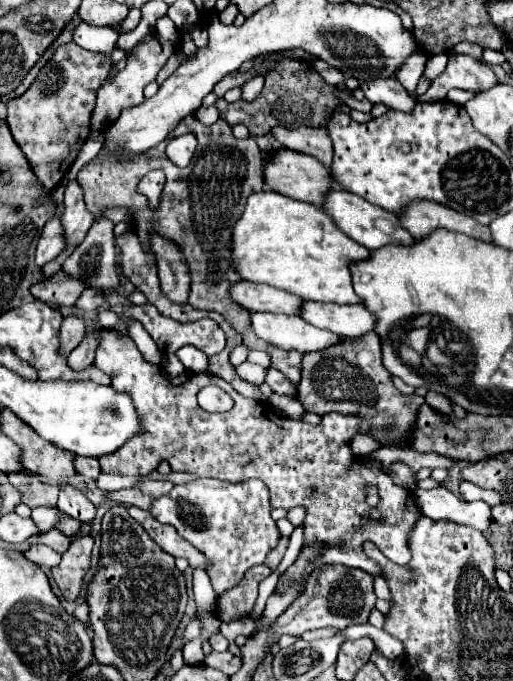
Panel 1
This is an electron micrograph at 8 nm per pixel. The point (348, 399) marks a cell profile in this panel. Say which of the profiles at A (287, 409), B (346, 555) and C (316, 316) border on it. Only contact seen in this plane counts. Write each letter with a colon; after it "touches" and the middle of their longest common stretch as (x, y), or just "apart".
A: touches (301, 403)
B: touches (355, 414)
C: touches (359, 336)

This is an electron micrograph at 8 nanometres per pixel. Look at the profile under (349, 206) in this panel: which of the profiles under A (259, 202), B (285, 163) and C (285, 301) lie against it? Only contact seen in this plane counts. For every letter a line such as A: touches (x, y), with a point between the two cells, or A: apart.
A: touches (342, 230)
B: touches (325, 194)
C: apart

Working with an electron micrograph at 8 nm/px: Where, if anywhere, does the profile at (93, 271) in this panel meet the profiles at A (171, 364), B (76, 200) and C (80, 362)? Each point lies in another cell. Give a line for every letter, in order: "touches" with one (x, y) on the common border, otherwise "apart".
A: apart
B: touches (88, 230)
C: apart

